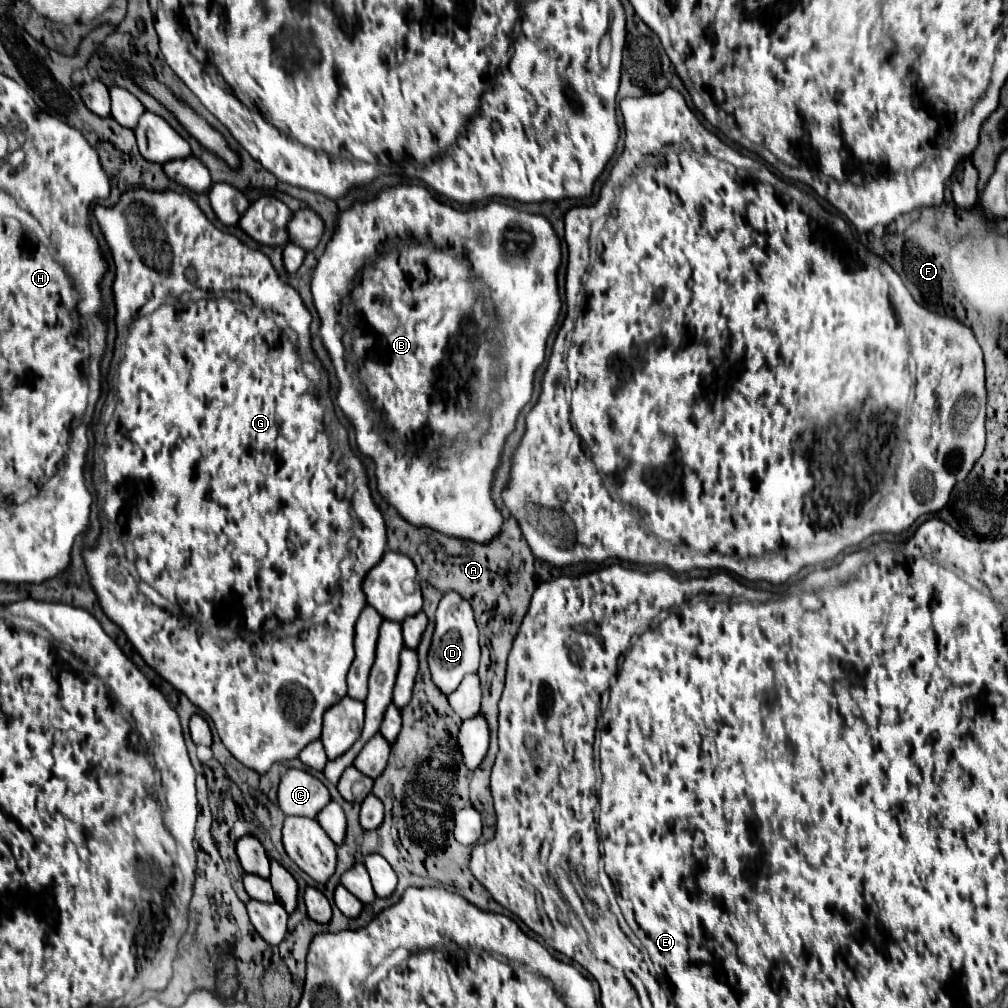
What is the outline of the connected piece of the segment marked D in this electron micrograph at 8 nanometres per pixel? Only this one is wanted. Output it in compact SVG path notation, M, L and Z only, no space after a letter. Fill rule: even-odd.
M446 592L438 604L436 618L434 618L434 634L432 634L432 648L428 650L428 666L430 666L430 676L436 688L444 692L446 696L452 694L462 678L466 674L472 674L478 670L478 660L480 660L480 646L478 646L478 628L474 622L474 612L472 606L456 596L456 592Z

